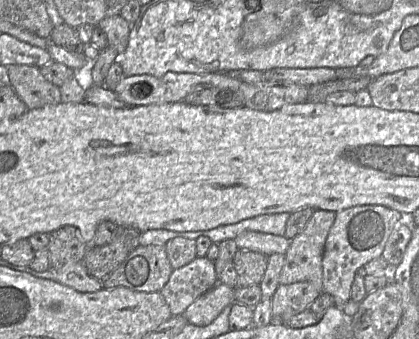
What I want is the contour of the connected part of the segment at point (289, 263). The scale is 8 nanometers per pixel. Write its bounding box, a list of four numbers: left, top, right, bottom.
[279,210,335,292]

